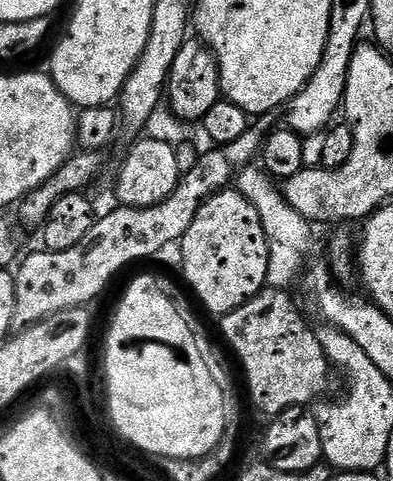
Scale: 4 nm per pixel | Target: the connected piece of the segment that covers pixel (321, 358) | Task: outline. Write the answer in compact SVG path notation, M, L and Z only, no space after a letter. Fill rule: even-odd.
M265 287L253 299L221 317L223 337L243 364L251 401L261 412L270 415L292 407L310 406L310 401L318 402L333 374L318 332L307 326L302 311L287 293L290 292L283 287Z

